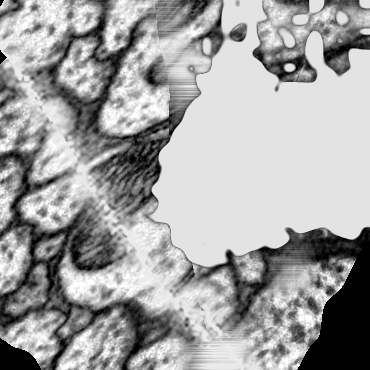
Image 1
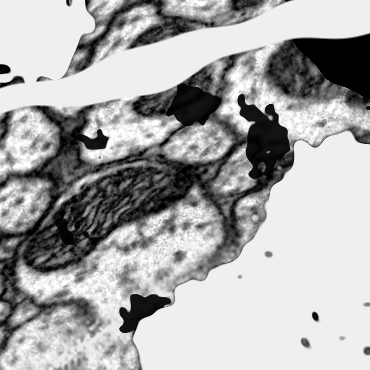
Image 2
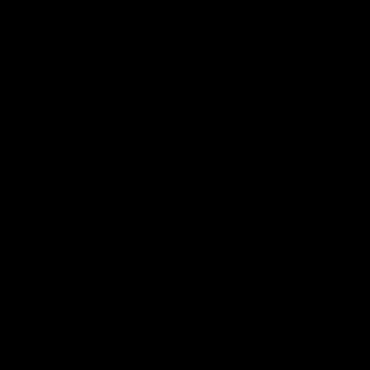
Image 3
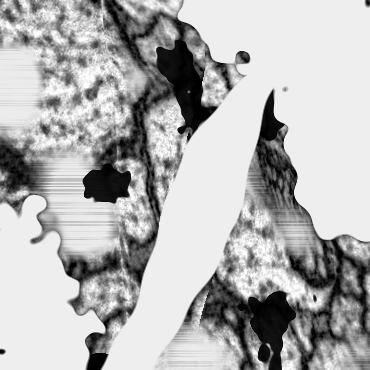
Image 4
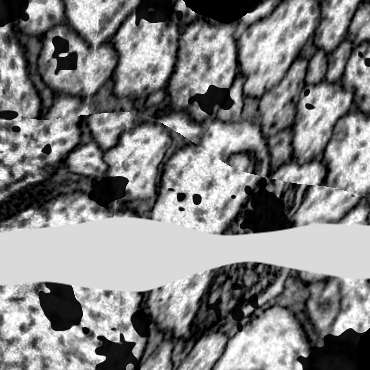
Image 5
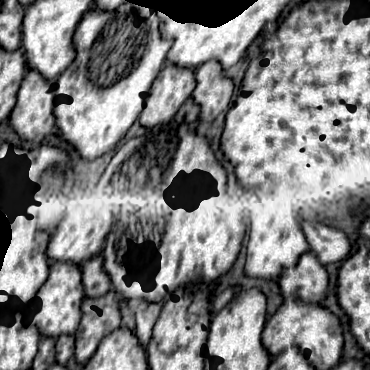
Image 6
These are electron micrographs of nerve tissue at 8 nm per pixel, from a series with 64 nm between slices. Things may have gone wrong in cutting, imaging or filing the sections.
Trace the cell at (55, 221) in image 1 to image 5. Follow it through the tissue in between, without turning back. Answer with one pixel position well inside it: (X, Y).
(329, 194)

